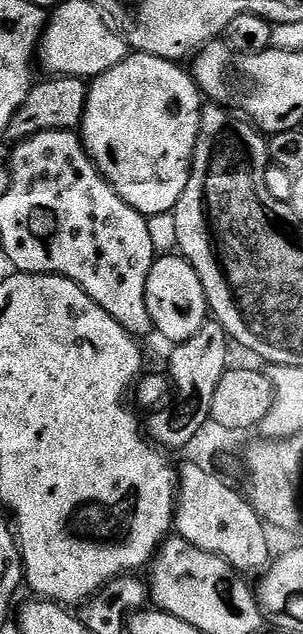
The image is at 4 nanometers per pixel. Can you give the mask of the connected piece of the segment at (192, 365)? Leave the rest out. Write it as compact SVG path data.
M208 320L204 322L201 329L193 336L189 336L189 340L178 343L174 347L175 350L171 354L171 370L169 377L173 383L173 399L175 398L175 406L170 404L164 405L162 408L156 409L151 419L146 419L145 434L152 442L158 444L164 451L183 452L187 442L192 439L203 424L210 419L211 405L213 404L213 396L217 392L217 384L221 384L221 376L225 376L225 372L229 369L227 357L231 354L232 339L227 337L225 328L220 322Z

